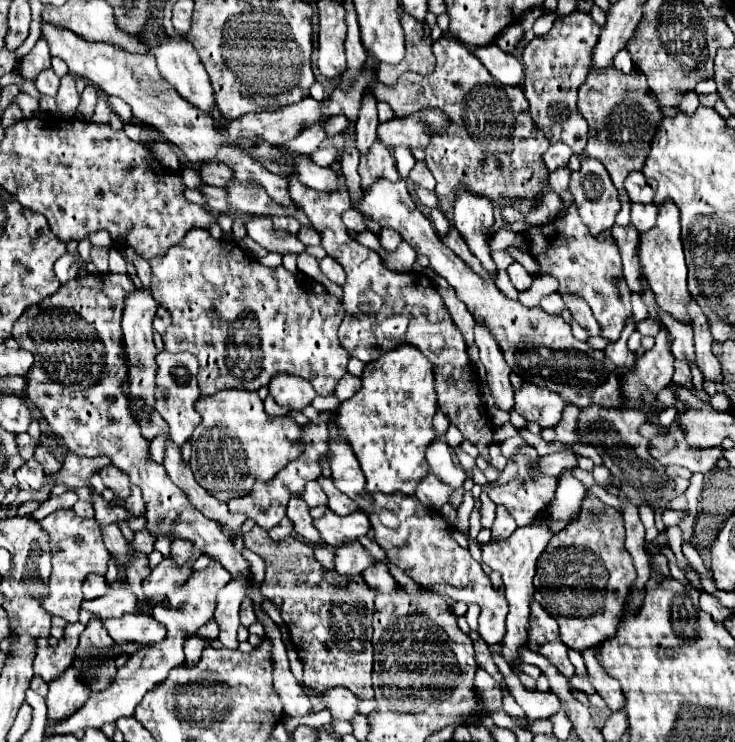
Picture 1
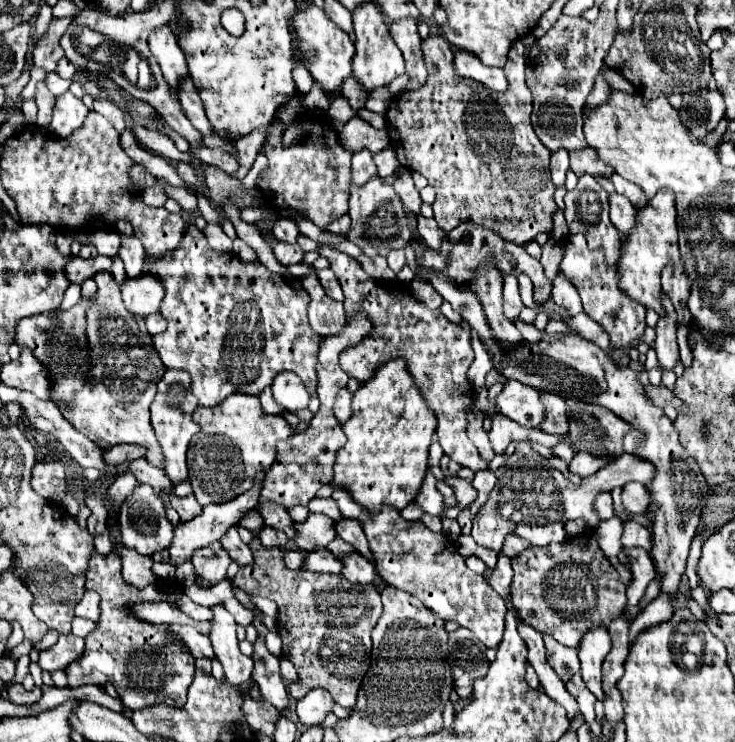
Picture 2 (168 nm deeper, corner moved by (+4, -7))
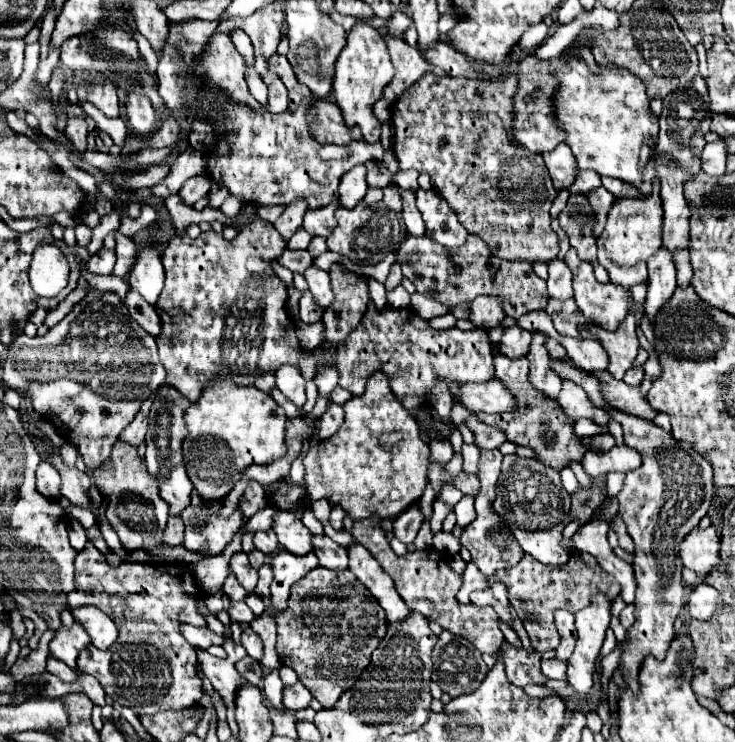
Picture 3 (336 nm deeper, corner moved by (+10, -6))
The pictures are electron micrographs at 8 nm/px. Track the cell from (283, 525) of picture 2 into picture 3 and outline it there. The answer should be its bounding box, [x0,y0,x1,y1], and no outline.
[240,480,264,516]

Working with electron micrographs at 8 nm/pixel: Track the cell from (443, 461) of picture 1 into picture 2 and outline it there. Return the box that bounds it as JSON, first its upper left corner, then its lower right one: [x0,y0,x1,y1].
[416,469,446,515]

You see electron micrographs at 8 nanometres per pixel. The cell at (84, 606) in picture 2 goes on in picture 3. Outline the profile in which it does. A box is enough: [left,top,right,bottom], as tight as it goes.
[72,606,118,650]

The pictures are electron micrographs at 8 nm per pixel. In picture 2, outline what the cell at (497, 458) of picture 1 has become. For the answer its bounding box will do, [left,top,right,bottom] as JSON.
[470,469,496,517]

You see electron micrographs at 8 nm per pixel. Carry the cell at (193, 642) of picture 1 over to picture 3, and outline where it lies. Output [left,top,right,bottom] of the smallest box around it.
[68,542,207,716]

